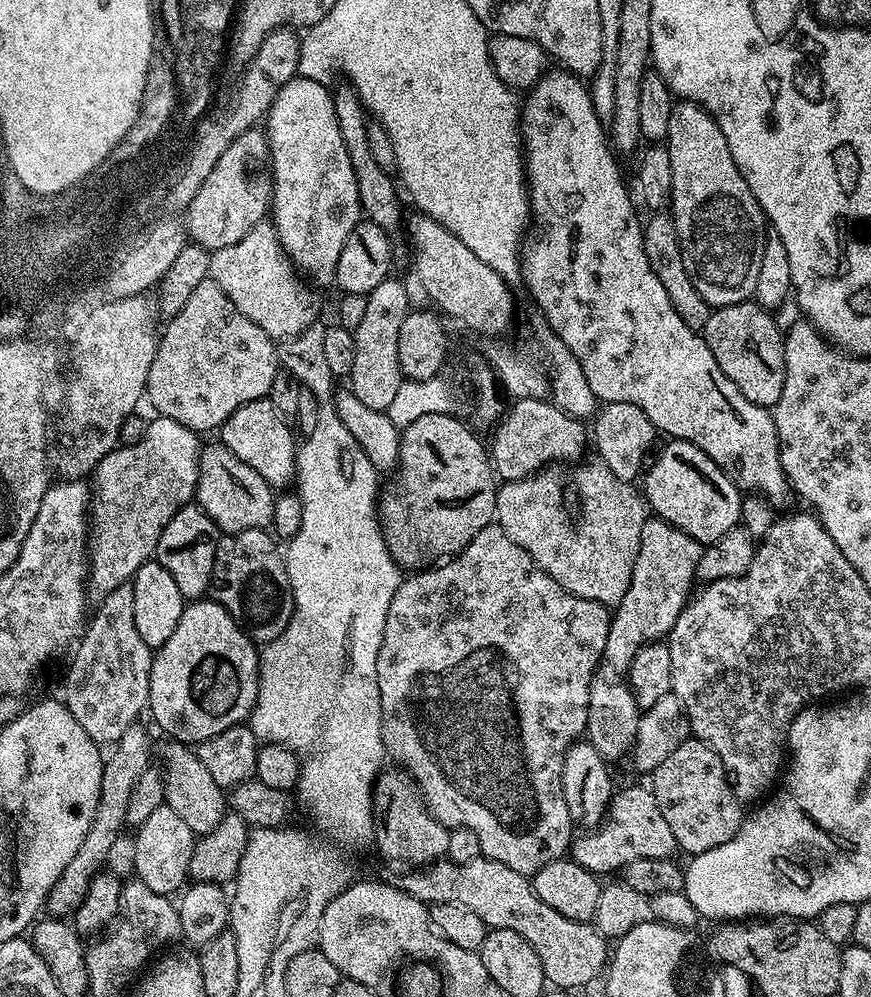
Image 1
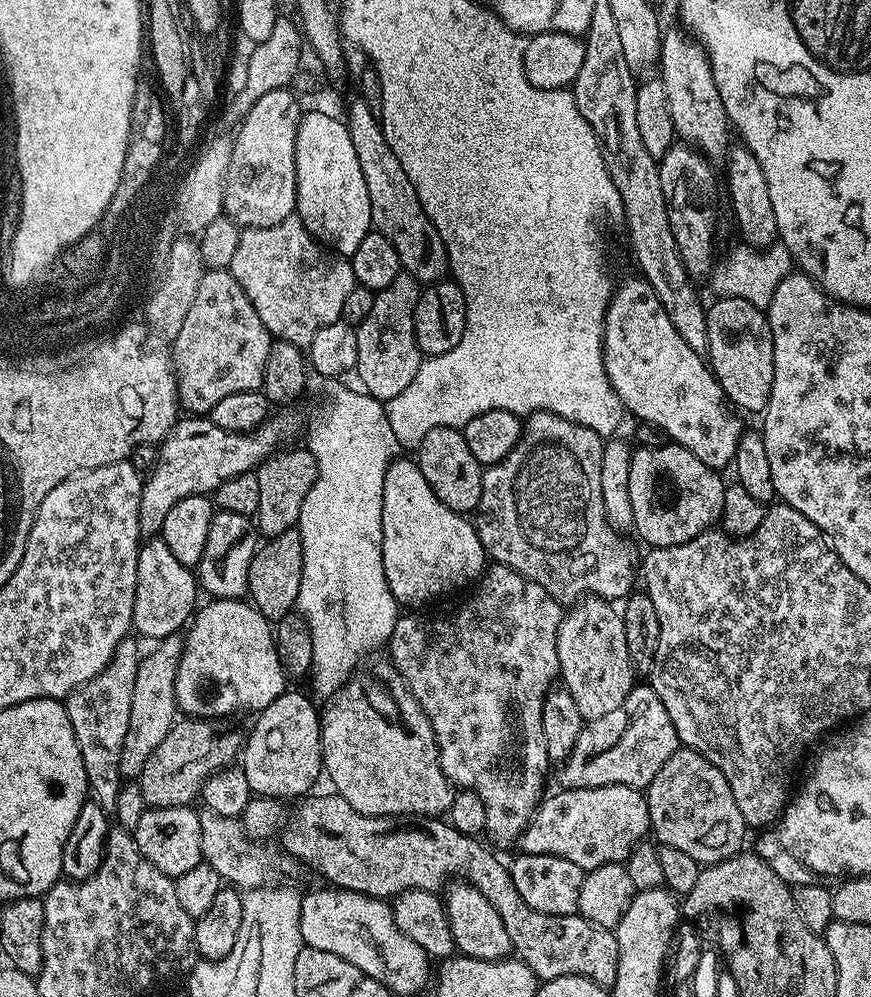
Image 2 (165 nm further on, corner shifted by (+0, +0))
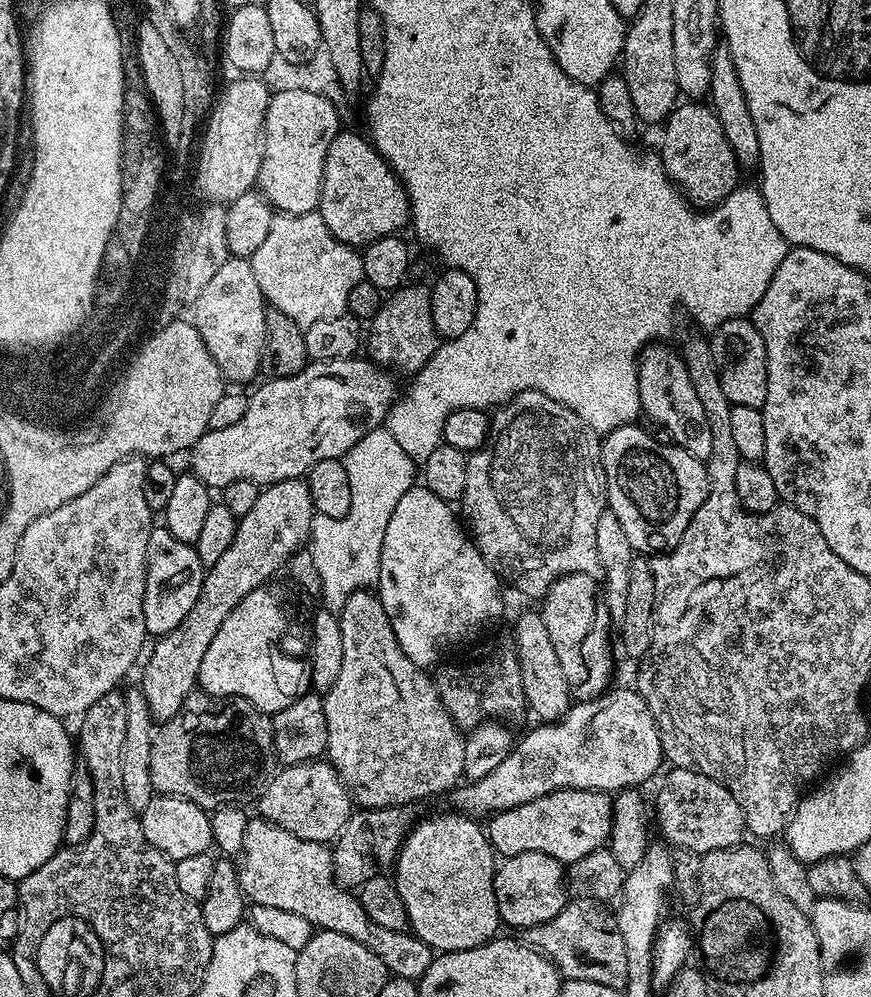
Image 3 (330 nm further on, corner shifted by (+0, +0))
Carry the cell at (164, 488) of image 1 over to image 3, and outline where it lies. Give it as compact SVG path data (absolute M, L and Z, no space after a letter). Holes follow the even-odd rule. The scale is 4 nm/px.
M353 358L350 360L318 360L309 362L304 365L304 369L298 374L294 374L290 378L278 378L277 380L268 378L263 382L264 385L248 396L248 405L246 406L246 414L242 414L239 422L234 422L234 426L226 426L226 430L214 430L209 428L202 434L202 438L198 438L198 442L190 449L190 457L192 456L191 475L197 476L209 490L222 490L226 486L230 486L230 482L242 482L249 480L261 486L277 484L283 480L295 480L307 474L315 463L325 461L327 459L343 458L356 443L363 438L368 432L373 432L375 428L381 427L388 419L388 411L392 409L392 405L398 399L398 391L396 392L396 384L393 373L383 369L378 364L373 364L367 358Z

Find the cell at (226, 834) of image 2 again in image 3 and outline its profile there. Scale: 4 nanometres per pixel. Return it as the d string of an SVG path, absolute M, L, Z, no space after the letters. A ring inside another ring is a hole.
M263 818L249 819L244 851L238 860L238 875L245 897L252 904L274 906L274 910L290 910L302 914L306 922L326 932L337 932L362 942L366 950L374 950L384 960L392 976L419 981L434 959L434 949L411 931L386 930L378 926L362 910L359 895L336 883L332 873L332 854L328 844L310 842L274 826Z

